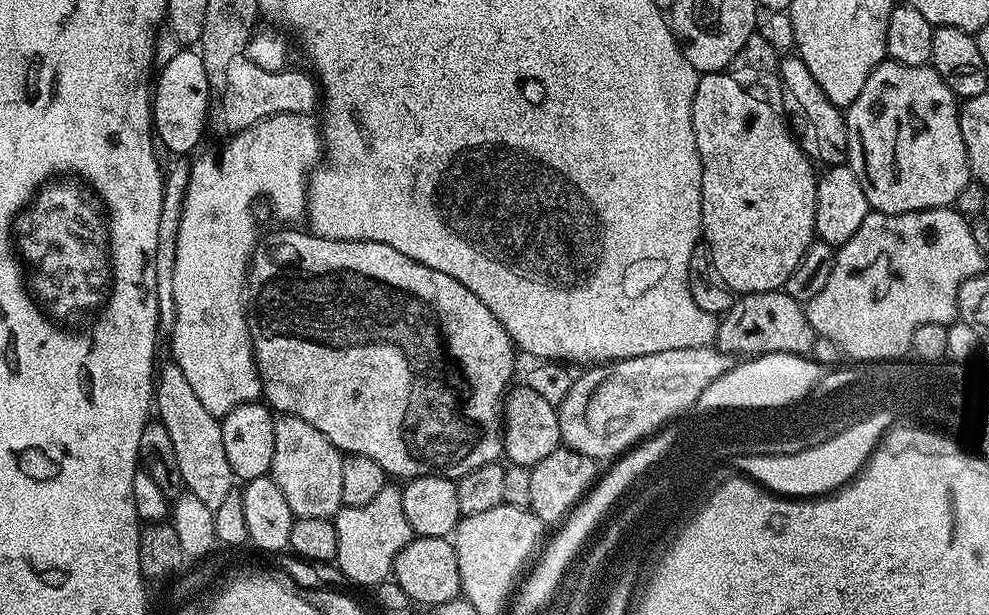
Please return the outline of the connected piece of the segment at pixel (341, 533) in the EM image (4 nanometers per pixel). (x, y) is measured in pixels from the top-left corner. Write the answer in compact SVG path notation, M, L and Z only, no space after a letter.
M385 486L364 506L341 507L334 517L334 525L337 534L334 564L346 579L356 584L375 586L389 579L398 554L414 538L410 522L406 522L406 510L402 510L399 487Z

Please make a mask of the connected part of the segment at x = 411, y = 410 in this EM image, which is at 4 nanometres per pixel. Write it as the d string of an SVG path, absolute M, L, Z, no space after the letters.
M284 226L281 232L272 232L265 240L263 237L252 254L252 263L248 265L248 329L256 355L256 368L260 371L262 396L269 409L310 422L310 426L314 426L314 430L322 430L322 434L326 434L341 453L374 458L389 477L459 478L478 466L497 463L504 456L504 401L513 383L518 352L508 337L508 331L500 325L498 318L494 318L492 311L474 293L466 290L462 282L450 278L450 274L442 274L442 270L434 270L406 258L406 254L394 250L394 246L365 240L331 240L311 230L295 232L292 228L295 227Z

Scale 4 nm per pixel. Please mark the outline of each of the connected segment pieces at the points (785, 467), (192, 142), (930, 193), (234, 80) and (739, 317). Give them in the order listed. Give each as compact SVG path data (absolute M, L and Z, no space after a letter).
M885 415L876 416L875 420L860 421L851 425L844 433L822 442L805 452L789 456L760 456L760 491L769 499L780 500L780 503L825 503L855 484L860 475L870 467L872 459L893 433L895 425L888 423Z
M177 50L170 62L159 65L152 93L152 126L155 139L162 148L164 143L165 150L173 152L173 157L187 157L187 152L195 153L201 147L204 123L208 120L208 98L212 95L199 51Z
M885 58L866 78L862 94L846 110L848 167L854 170L868 199L869 209L886 214L921 212L955 205L962 186L970 182L966 142L962 142L958 98L928 64L906 66Z
M247 53L235 55L228 64L226 87L218 94L227 131L237 132L252 128L270 116L308 116L315 108L317 111L322 100L319 80L307 69L305 71L290 69L268 69L261 64L254 63L248 58Z
M745 292L733 299L728 312L719 317L714 328L714 344L733 358L751 358L768 352L808 354L812 351L814 333L805 305L779 292Z

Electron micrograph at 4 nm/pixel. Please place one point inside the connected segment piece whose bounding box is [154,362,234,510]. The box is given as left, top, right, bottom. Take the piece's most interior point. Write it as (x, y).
(195, 433)

